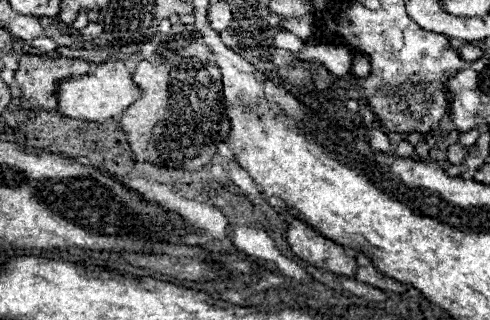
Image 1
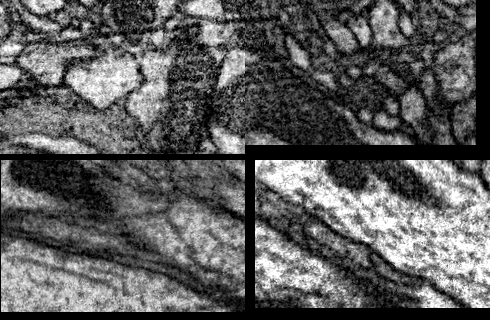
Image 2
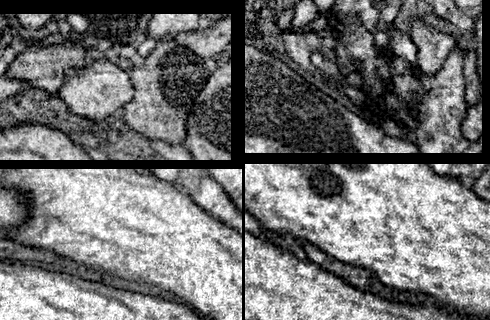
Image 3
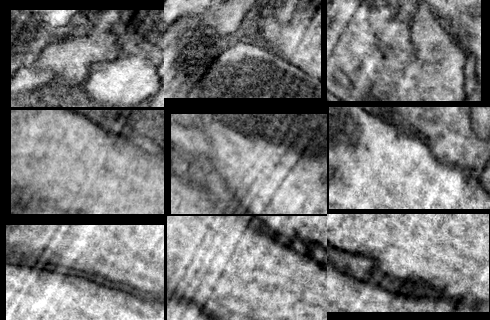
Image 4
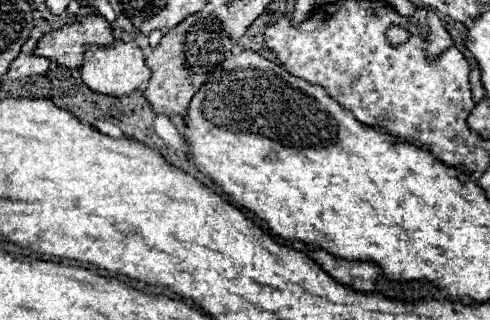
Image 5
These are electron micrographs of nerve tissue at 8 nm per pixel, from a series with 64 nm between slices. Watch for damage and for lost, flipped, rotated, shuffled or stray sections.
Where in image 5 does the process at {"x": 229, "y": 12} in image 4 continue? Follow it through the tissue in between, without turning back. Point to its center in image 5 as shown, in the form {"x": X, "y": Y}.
{"x": 238, "y": 16}

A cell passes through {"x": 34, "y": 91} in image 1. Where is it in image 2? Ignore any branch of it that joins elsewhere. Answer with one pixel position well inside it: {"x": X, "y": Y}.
{"x": 48, "y": 61}

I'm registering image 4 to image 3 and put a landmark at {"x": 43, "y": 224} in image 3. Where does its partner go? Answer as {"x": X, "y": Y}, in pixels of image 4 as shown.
{"x": 52, "y": 229}

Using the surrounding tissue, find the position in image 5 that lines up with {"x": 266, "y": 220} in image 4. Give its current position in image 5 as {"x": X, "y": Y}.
{"x": 265, "y": 219}

